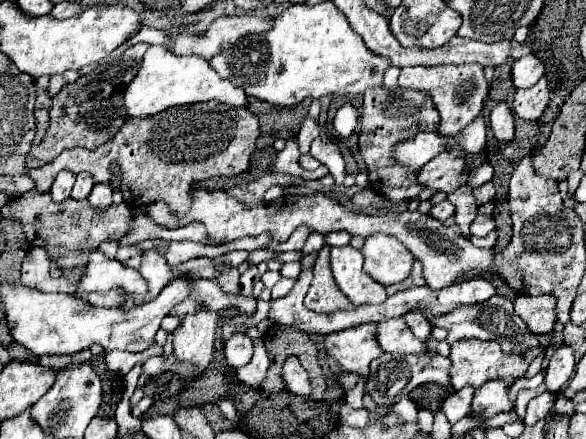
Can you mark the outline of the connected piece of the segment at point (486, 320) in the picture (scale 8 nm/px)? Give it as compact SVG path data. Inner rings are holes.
M492 296L490 300L486 302L480 302L480 304L470 304L470 306L456 306L454 310L446 312L446 314L440 314L440 316L432 316L428 318L432 326L440 326L444 330L448 330L448 336L446 336L446 342L448 344L454 344L462 338L494 338L498 340L502 346L510 346L508 350L516 352L516 354L522 354L526 348L532 348L532 346L540 346L540 344L546 344L546 336L536 336L532 334L526 324L514 314L514 308L512 308L512 300L504 298L504 296Z

